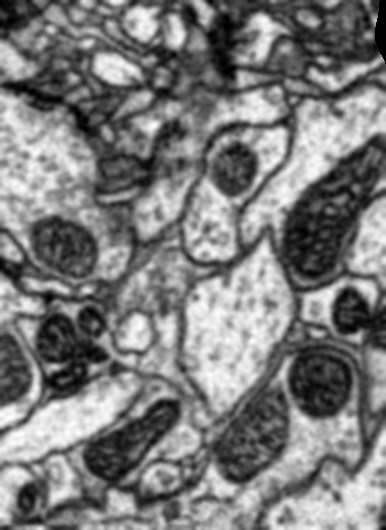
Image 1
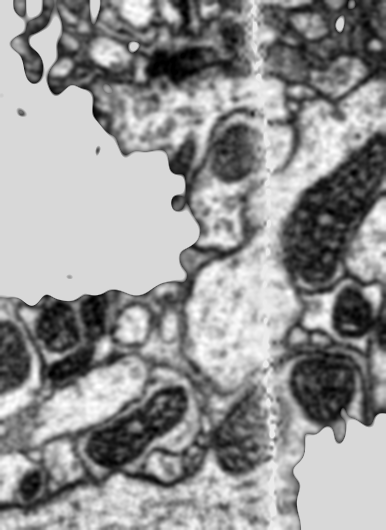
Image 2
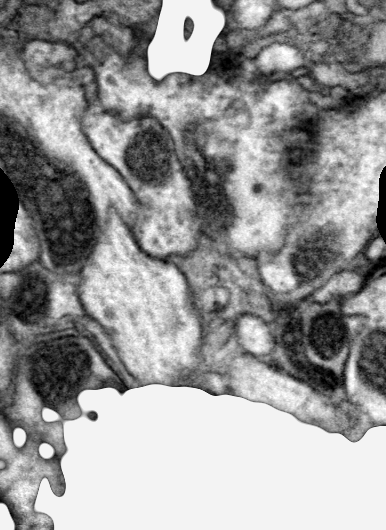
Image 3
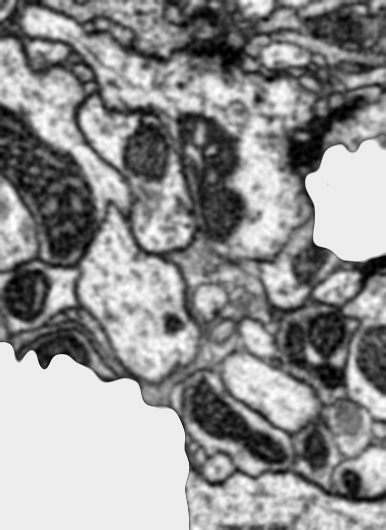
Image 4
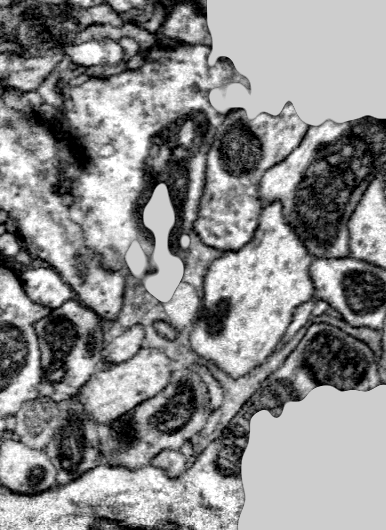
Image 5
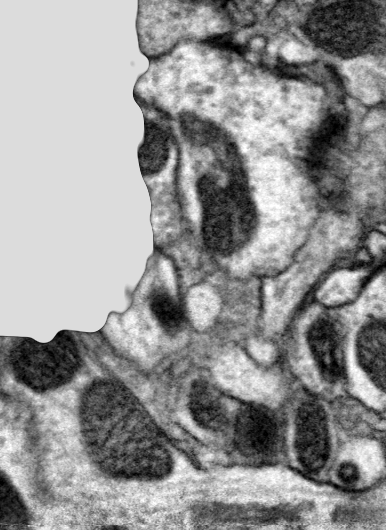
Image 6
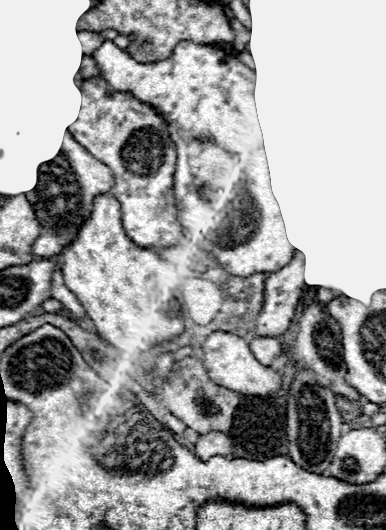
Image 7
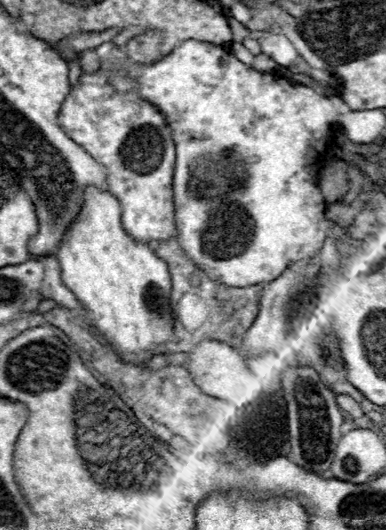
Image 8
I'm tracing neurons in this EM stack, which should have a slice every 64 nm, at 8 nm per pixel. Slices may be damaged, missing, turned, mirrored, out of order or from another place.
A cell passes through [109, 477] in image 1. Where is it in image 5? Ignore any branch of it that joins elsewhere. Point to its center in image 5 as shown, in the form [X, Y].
[180, 409]

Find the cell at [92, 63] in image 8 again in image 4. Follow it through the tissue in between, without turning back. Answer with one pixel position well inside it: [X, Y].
[85, 73]

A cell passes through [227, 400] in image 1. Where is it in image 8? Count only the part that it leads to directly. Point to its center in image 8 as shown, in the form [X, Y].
[120, 280]

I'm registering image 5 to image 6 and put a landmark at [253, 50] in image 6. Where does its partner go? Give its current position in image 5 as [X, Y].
[132, 50]

